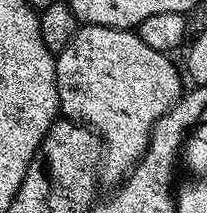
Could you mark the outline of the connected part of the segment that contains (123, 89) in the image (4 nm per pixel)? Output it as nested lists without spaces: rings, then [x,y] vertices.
[[[87,24],[79,27],[78,33],[72,38],[72,42],[68,42],[68,46],[64,46],[62,52],[57,53],[54,69],[56,70],[56,90],[58,91],[58,106],[63,117],[79,121],[98,133],[101,143],[104,145],[102,150],[102,159],[100,161],[100,180],[103,185],[109,186],[121,185],[122,181],[129,176],[130,171],[138,165],[139,160],[146,153],[146,147],[150,144],[150,135],[154,133],[154,127],[158,119],[166,112],[169,112],[175,104],[178,103],[183,95],[182,80],[184,84],[184,76],[178,68],[173,64],[171,57],[167,53],[160,50],[152,50],[152,46],[146,45],[143,40],[138,37],[137,31],[127,30],[125,28],[105,28],[104,26],[96,26],[95,24]]]

